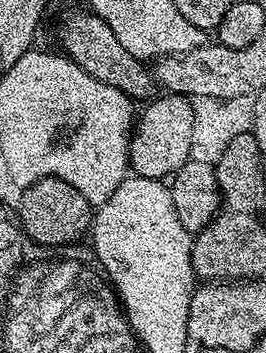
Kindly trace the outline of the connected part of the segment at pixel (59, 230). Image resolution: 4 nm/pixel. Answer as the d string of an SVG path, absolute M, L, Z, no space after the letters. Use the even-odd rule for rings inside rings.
M44 178L32 186L21 189L16 219L22 229L38 244L47 248L62 248L63 245L77 245L82 235L92 228L92 205L76 190L60 178Z

